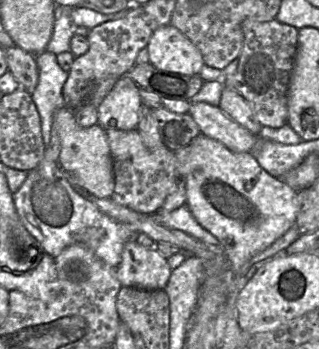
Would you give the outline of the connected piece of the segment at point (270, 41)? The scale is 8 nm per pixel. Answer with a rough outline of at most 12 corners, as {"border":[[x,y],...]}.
{"border":[[246,18],[221,82],[261,125],[288,124],[299,29]]}

